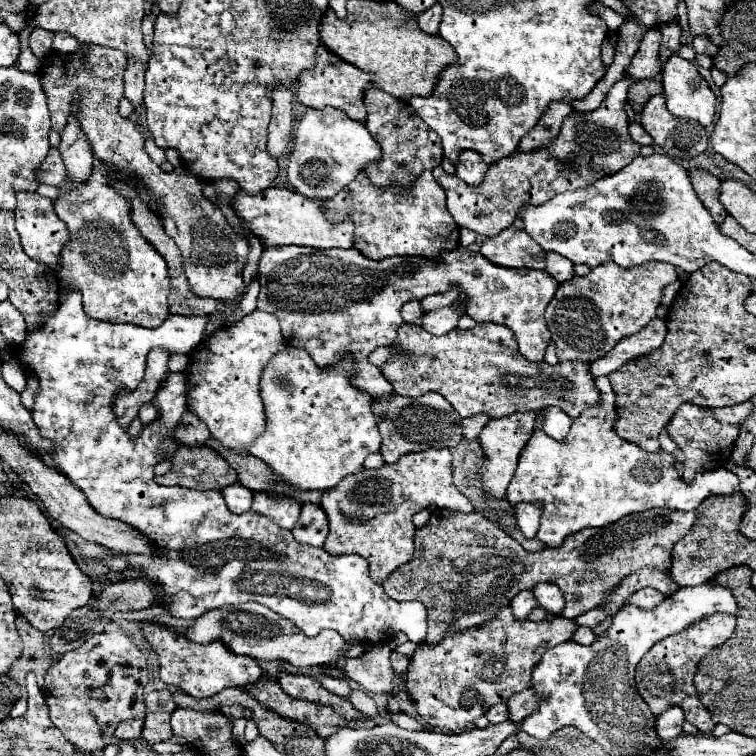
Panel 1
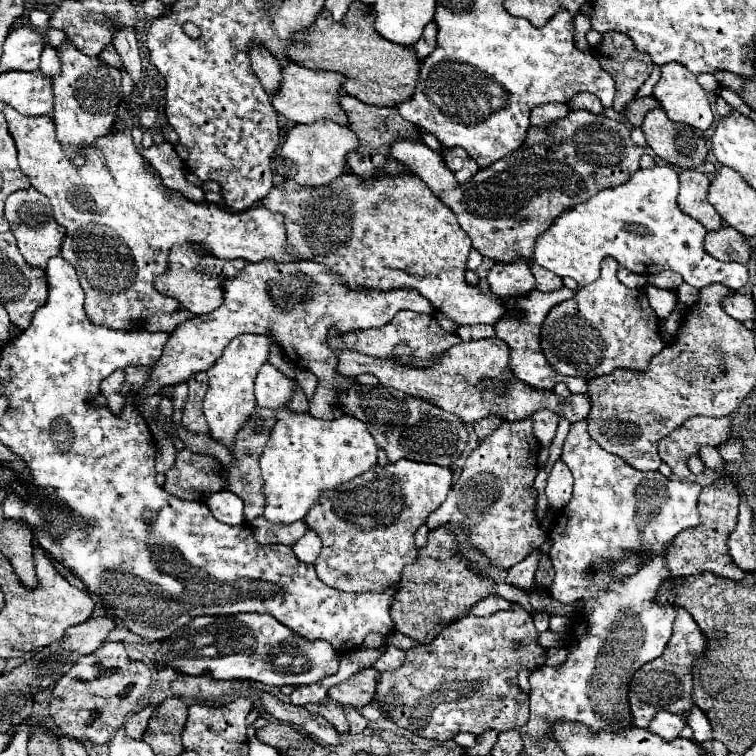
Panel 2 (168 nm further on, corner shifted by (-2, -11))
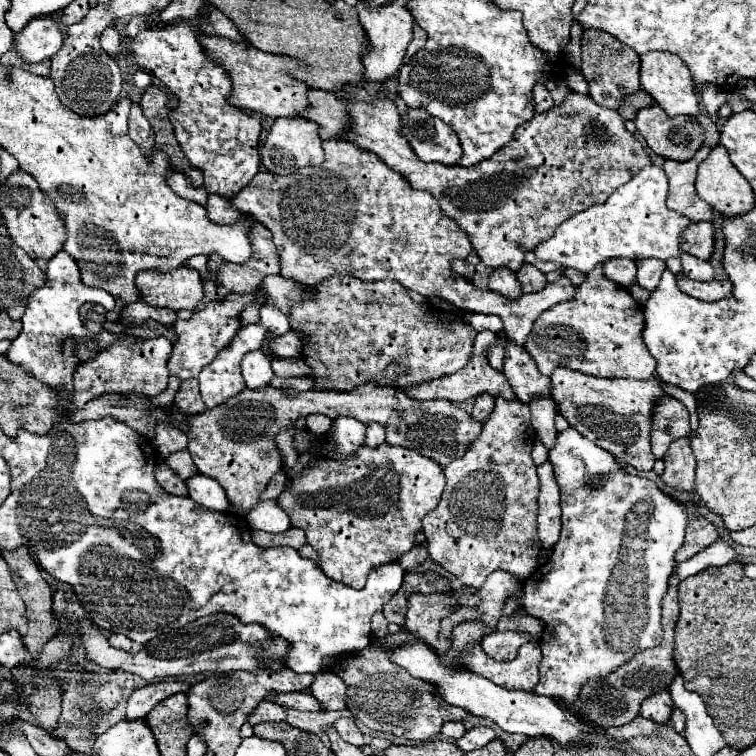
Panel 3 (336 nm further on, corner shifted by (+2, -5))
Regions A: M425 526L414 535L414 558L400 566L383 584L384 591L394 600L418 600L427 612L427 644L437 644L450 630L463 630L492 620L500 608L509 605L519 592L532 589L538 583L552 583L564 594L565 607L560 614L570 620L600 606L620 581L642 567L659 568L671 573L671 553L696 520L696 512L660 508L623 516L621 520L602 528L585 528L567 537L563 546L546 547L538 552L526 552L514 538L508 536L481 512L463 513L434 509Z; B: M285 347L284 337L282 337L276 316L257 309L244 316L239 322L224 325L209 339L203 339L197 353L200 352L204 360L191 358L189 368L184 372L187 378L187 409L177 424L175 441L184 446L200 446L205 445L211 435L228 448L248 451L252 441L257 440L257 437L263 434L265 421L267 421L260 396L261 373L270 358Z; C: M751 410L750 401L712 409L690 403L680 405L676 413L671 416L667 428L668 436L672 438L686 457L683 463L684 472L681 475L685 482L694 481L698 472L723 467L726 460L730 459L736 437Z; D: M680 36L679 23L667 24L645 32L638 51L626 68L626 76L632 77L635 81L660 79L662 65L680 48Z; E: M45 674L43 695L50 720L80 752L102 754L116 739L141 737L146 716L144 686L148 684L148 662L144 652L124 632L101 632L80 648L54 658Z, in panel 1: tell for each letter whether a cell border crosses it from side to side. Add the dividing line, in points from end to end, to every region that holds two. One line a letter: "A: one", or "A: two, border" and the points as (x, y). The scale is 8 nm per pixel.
A: one
B: two, border (187, 409), (190, 408), (203, 421), (210, 434)
C: one
D: two, border (659, 29), (660, 38), (656, 51), (656, 60), (661, 66)
E: two, border (143, 718), (124, 719), (115, 728), (115, 734)

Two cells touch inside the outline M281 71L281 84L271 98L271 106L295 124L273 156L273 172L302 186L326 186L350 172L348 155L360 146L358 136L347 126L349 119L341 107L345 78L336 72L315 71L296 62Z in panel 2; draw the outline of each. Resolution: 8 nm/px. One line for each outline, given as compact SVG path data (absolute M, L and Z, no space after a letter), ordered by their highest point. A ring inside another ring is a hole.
M292 62L281 68L282 79L277 92L271 98L271 106L283 117L295 124L315 123L319 119L331 119L340 125L349 125L347 113L341 107L343 83L342 74L332 71L315 71Z
M325 118L315 123L294 124L285 139L273 156L273 172L306 187L326 186L350 172L347 168L348 155L360 146L358 136L348 126Z

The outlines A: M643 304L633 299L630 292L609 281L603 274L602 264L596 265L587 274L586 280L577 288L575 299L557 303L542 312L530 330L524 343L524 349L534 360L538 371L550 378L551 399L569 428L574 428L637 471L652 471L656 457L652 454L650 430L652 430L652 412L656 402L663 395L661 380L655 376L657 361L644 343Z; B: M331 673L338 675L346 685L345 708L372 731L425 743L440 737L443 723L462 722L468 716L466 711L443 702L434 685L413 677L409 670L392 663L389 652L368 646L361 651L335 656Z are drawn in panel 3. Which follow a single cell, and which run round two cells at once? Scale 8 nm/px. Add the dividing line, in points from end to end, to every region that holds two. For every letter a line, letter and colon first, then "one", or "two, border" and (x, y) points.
A: two, border (549, 376), (559, 365), (600, 377), (629, 377), (644, 380), (654, 376)
B: one

